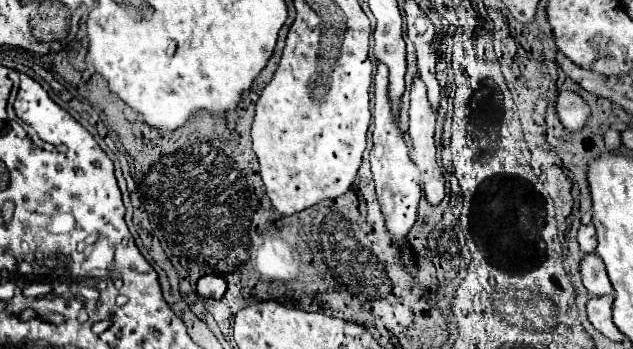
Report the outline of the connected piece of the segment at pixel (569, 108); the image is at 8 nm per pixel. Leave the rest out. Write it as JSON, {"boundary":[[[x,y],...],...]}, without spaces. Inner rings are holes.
{"boundary":[[[560,92],[556,100],[556,110],[558,110],[560,122],[568,132],[578,132],[590,116],[588,104],[574,92]]]}

